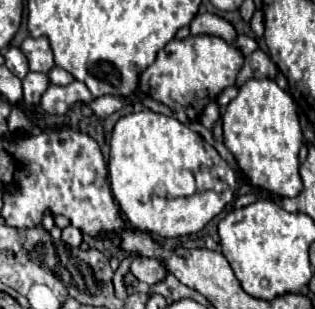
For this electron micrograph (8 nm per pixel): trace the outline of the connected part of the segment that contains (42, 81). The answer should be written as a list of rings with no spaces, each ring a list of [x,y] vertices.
[[[29,72],[23,80],[23,102],[25,104],[39,104],[43,92],[47,90],[49,86],[49,80],[45,74],[37,74],[37,72]]]

